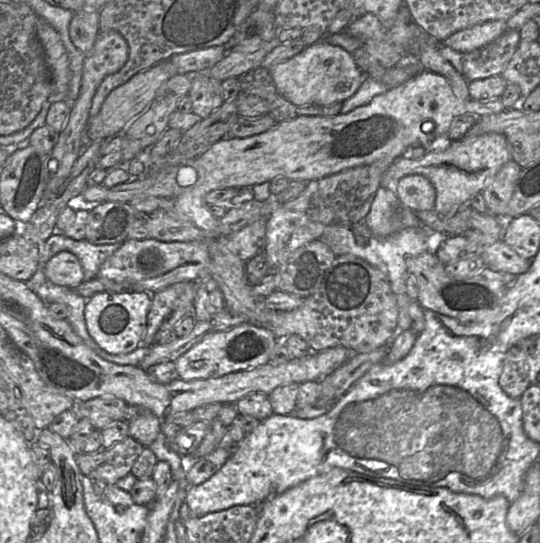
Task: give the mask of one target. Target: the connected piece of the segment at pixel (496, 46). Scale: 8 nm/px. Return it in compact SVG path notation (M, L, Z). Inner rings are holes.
M508 29L486 46L463 55L463 76L468 81L500 76L521 41L519 30Z

